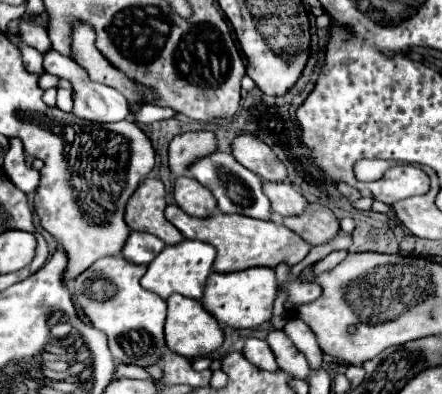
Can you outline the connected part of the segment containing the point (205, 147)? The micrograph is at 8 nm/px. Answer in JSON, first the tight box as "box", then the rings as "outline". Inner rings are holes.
{"box":[169,132,217,176],"outline":[[[187,132],[179,134],[169,144],[169,170],[175,176],[185,176],[191,162],[205,158],[217,150],[217,140],[213,132]]]}

